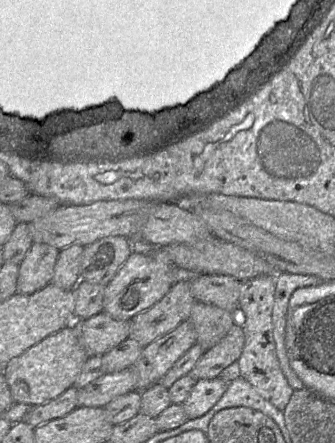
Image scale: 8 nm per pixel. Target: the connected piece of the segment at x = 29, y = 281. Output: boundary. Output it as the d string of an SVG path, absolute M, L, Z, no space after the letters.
M33 243L19 264L17 293L30 295L51 283L60 250Z

